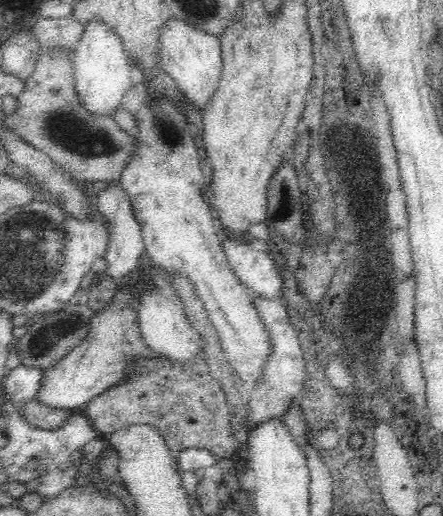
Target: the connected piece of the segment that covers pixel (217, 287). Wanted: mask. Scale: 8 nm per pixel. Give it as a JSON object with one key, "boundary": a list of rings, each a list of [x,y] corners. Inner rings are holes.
{"boundary":[[[155,95],[151,101],[151,106],[143,104],[135,115],[141,142],[134,145],[136,148],[123,170],[120,187],[128,196],[133,214],[141,226],[145,253],[153,263],[163,267],[169,274],[179,274],[193,282],[197,298],[203,302],[205,313],[217,332],[227,363],[241,384],[249,384],[254,388],[263,379],[264,365],[272,350],[271,336],[252,302],[253,296],[239,282],[239,278],[228,264],[223,253],[221,237],[216,232],[212,207],[201,199],[204,186],[208,184],[208,177],[199,170],[201,160],[193,140],[194,134],[198,132],[172,102],[155,100]]]}

